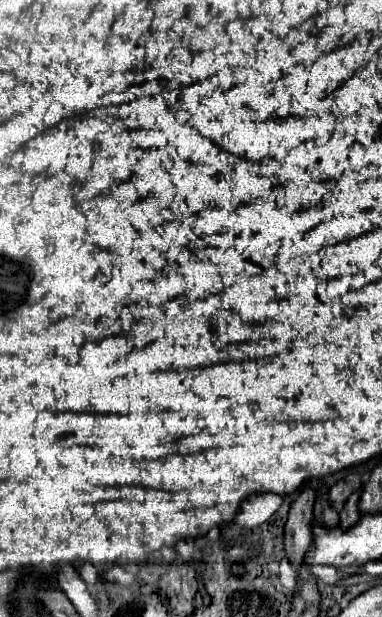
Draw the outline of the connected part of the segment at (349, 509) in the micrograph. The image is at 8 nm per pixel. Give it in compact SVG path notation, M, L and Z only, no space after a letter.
M359 489L352 493L346 503L343 505L339 512L339 526L342 530L347 530L352 527L354 522L357 522L361 516L358 502L360 500L362 489Z

